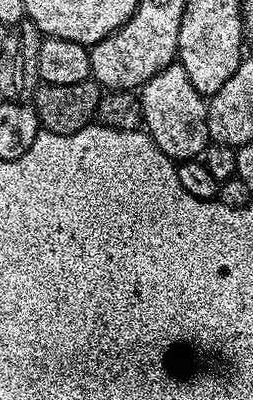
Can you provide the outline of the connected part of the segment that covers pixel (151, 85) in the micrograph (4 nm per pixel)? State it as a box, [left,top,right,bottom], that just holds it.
[140,64,210,163]

